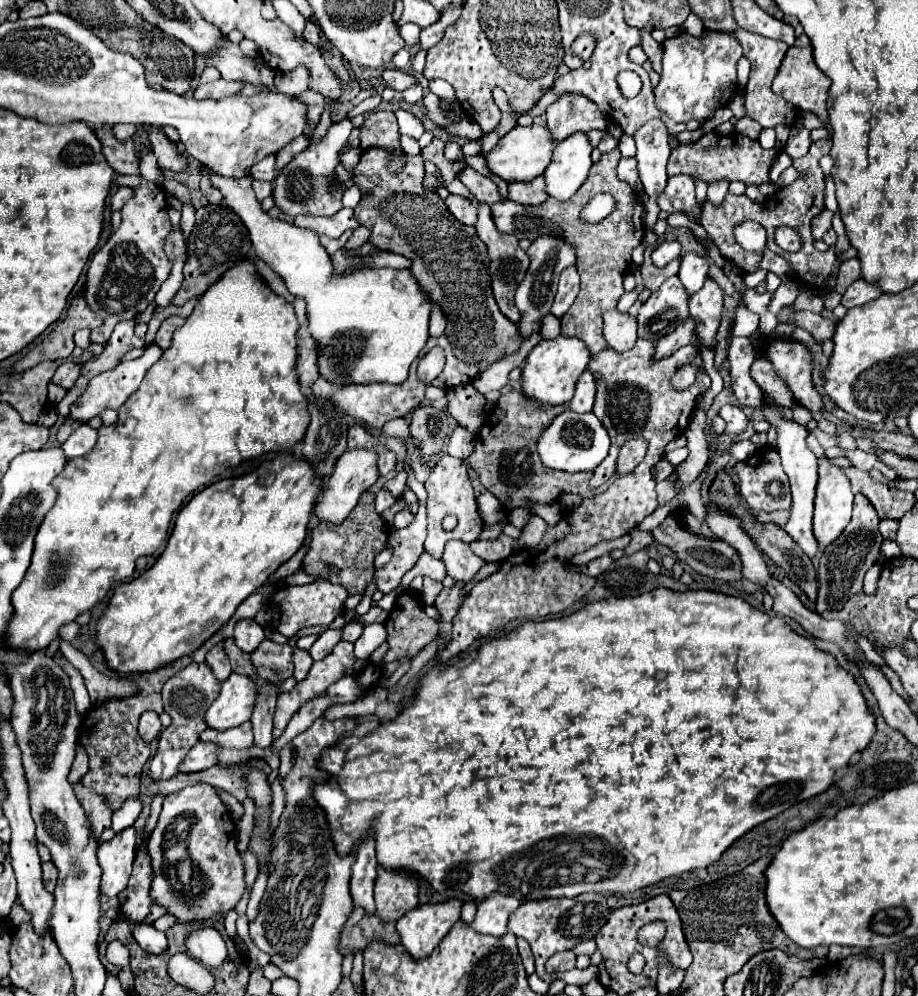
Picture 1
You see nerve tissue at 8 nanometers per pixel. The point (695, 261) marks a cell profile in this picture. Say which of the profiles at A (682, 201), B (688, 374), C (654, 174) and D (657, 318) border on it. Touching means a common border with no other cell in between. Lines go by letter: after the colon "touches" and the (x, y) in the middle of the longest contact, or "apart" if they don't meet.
A: apart
B: apart
C: apart
D: touches (682, 285)

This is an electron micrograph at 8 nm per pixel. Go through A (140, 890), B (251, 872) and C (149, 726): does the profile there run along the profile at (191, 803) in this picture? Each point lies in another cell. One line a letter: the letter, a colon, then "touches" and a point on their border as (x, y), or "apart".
A: touches (151, 881)
B: touches (243, 874)
C: apart

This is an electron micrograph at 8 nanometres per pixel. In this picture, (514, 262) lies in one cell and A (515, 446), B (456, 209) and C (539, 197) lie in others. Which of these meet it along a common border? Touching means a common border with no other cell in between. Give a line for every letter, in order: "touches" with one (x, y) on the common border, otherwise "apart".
A: apart
B: touches (477, 217)
C: apart

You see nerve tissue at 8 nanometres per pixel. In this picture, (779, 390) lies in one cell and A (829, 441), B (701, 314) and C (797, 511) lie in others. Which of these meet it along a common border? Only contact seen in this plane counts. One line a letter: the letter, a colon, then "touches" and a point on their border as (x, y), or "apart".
A: apart
B: apart
C: touches (773, 398)

